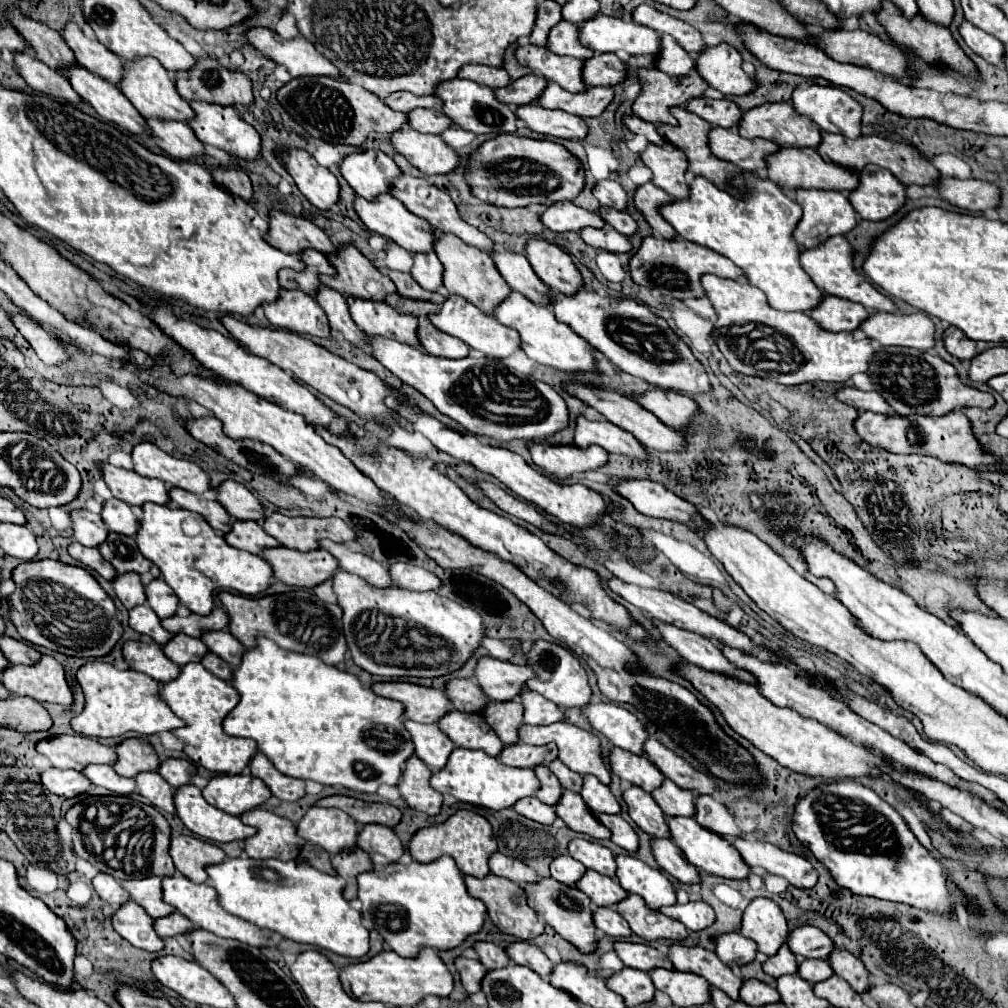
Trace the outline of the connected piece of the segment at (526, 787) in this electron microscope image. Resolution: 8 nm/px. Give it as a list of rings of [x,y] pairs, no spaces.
[[[457,747],[453,755],[449,757],[449,763],[441,773],[433,773],[431,787],[437,789],[443,795],[453,795],[461,803],[471,803],[477,807],[487,807],[493,811],[501,811],[507,807],[513,807],[523,797],[533,797],[541,783],[535,777],[533,769],[517,769],[517,767],[505,767],[499,759],[473,749]]]

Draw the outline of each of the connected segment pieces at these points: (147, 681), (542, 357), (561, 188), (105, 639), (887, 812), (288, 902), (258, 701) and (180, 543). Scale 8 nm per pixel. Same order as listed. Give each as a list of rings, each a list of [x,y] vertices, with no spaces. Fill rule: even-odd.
[[[87,661],[79,673],[77,673],[77,681],[85,693],[85,709],[81,715],[75,715],[71,725],[73,731],[85,737],[121,737],[125,733],[139,733],[139,735],[157,735],[161,731],[173,731],[179,727],[185,727],[185,721],[179,719],[171,707],[159,697],[159,683],[151,677],[147,677],[145,673],[139,671],[121,671],[109,663],[103,661]]]
[[[511,291],[507,299],[503,299],[495,309],[493,317],[509,327],[515,327],[521,337],[521,349],[537,363],[557,367],[565,373],[579,373],[579,371],[593,371],[595,369],[595,357],[593,349],[585,339],[581,339],[569,325],[555,319],[553,311],[545,305],[537,305],[529,301],[519,291]]]
[[[497,135],[491,141],[485,141],[469,159],[469,169],[465,171],[467,181],[471,183],[471,191],[485,203],[497,207],[527,207],[533,203],[551,205],[557,201],[573,201],[585,187],[585,171],[575,155],[571,155],[561,143],[555,141],[537,141],[517,135]]]
[[[53,559],[27,561],[13,571],[13,581],[17,589],[9,595],[11,621],[25,641],[87,659],[109,655],[121,639],[123,627],[117,619],[115,603],[87,569]]]
[[[845,779],[813,787],[805,797],[797,801],[791,823],[797,839],[817,857],[817,861],[821,861],[831,871],[833,879],[837,879],[841,887],[847,887],[857,895],[907,903],[925,911],[951,911],[953,903],[965,901],[965,895],[959,889],[949,889],[939,863],[915,839],[903,817],[889,803],[885,803],[873,789],[857,781]]]
[[[247,857],[225,859],[219,865],[211,865],[211,867],[207,867],[207,875],[211,879],[211,885],[219,893],[219,903],[231,915],[237,915],[261,929],[275,931],[291,941],[307,943],[307,945],[327,949],[327,951],[333,951],[337,955],[345,955],[351,959],[359,959],[369,953],[369,931],[361,923],[361,913],[351,909],[347,899],[343,897],[345,879],[341,879],[341,877],[321,873],[305,863],[277,861],[277,859],[255,861],[255,859],[247,859]]]
[[[267,637],[257,639],[257,647],[243,655],[239,669],[233,673],[233,687],[239,691],[241,701],[225,717],[225,733],[255,739],[259,751],[265,753],[283,775],[375,793],[379,785],[399,785],[405,761],[415,753],[411,735],[403,725],[403,703],[375,695],[363,687],[355,675],[339,671],[313,655],[281,649]]]
[[[145,503],[141,527],[135,539],[141,553],[161,569],[165,583],[177,593],[181,605],[197,615],[211,613],[217,591],[231,589],[253,597],[269,589],[273,583],[273,569],[265,559],[241,549],[233,549],[209,527],[201,515],[185,509]]]

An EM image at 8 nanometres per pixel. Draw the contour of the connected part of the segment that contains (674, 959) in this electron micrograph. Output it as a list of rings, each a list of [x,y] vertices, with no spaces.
[[[675,943],[669,947],[669,959],[677,971],[701,975],[711,983],[711,987],[721,989],[731,999],[739,1001],[739,989],[743,985],[743,979],[733,975],[733,971],[727,965],[723,965],[713,951],[707,951],[703,947],[685,947],[685,945]]]

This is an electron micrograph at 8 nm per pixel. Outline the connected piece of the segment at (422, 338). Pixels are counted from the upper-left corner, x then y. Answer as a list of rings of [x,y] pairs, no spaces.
[[[419,317],[419,327],[417,327],[417,337],[419,345],[435,357],[445,357],[445,359],[461,359],[469,355],[469,347],[461,343],[461,339],[453,335],[445,335],[433,323],[429,323],[427,317]]]

